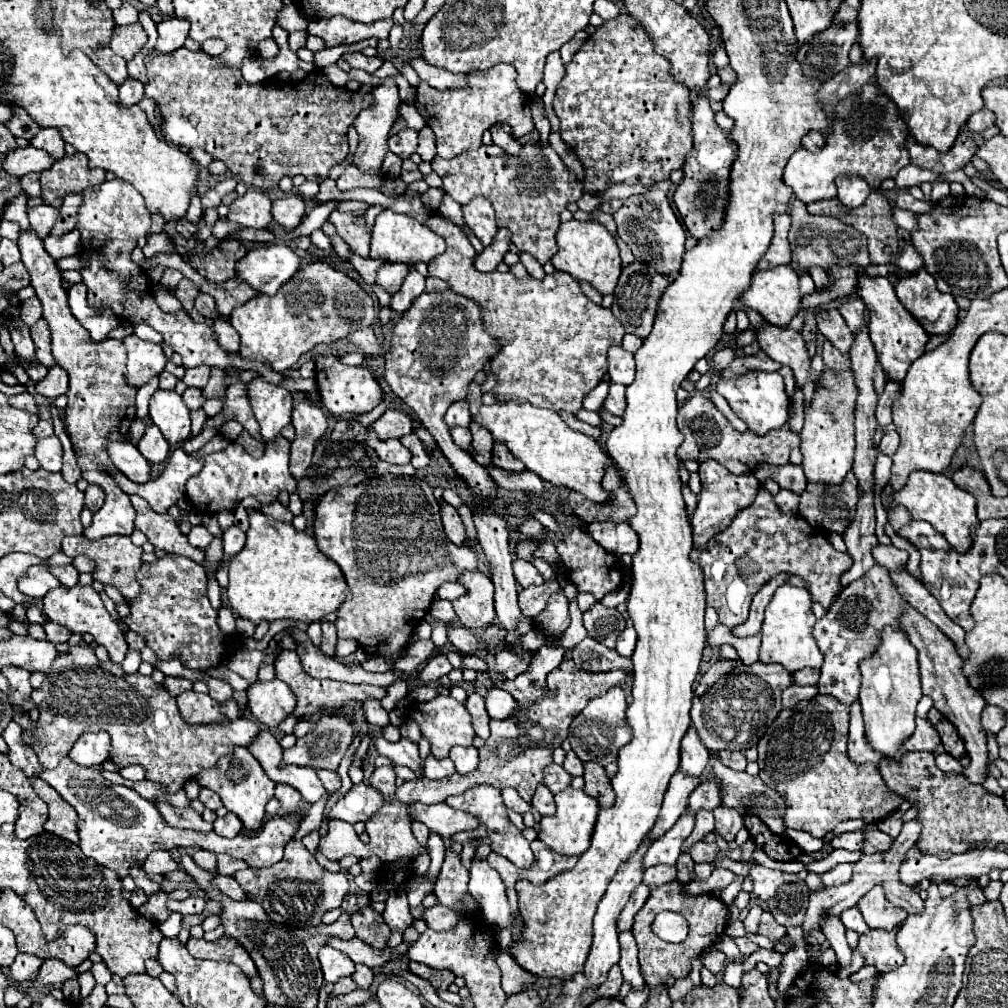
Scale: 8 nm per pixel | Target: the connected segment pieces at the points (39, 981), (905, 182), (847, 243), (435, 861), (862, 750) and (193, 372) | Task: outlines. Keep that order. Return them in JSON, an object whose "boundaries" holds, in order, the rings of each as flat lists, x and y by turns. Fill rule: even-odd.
{"boundaries":[[[48,958,48,960,44,960,42,968,38,970,38,976,34,980,34,988,62,984,68,978,76,978,76,972,70,966,66,966,64,962,58,962,56,958]],[[908,164,900,170,900,188,910,188,910,186,920,186,922,182,934,182,938,176,934,172,922,170,914,164]],[[792,200,790,204,790,216,792,216,792,228,790,228,790,248,794,256,794,268,806,272,810,266,822,266,828,268,832,264,838,266,870,266,868,258,868,242,862,232,858,232,852,226,846,226,838,218,832,216,812,216,806,210,806,204,800,200]],[[430,832,430,838,428,838,428,852,430,852,430,858,432,858,432,864,430,864,430,870,426,872,428,876,438,876,440,868,442,868,442,862,444,862,444,842,442,838,436,834,436,832]],[[856,700,850,706,850,740,848,740,848,756,856,764,878,764,882,754,878,750,872,750,866,742,866,732,864,732,864,722,862,722,862,712,860,712,860,702]],[[210,366,190,368,190,370,186,370,184,384,186,384,186,386,198,386,198,388,204,388,204,386,208,384,208,380,210,380,210,372,212,372]]]}

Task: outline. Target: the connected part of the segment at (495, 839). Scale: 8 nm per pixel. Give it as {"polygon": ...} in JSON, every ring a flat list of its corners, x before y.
{"polygon":[[480,784,480,786,474,786,470,790,466,790,464,794,458,794,458,796,450,796,446,798,446,804,450,804,452,808,458,808,458,810,466,810,474,816,480,818,480,824,488,828,488,838,492,840,492,850,506,856,512,864,516,864,518,868,530,868,534,864,534,854,530,850,530,844,528,840,522,836,522,832,510,822,508,814,506,814,506,806,502,802,502,796,500,796,500,790,496,790,494,786,490,784]]}

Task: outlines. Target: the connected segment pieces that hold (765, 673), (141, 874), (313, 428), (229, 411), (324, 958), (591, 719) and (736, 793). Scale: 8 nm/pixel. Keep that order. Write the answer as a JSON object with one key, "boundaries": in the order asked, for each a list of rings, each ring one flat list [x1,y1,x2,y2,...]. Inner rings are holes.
{"boundaries":[[[740,664,732,668,730,674,722,676,702,698,692,704,692,722,698,730,698,736,706,744,706,748,718,750,748,750,756,746,766,728,776,720,782,710,782,692,792,684,800,686,816,686,820,672,814,668,804,668,790,676,780,664]],[[132,866,132,868,130,868,130,876,132,876,134,884,136,884,138,888,142,888,146,894,154,894,154,892,160,890,160,884,152,882,152,880,148,878,148,874,142,870,142,866]],[[304,400,292,412,292,426,296,428,296,438,292,442,290,472,296,480,302,480,310,466,314,444,328,432,328,422,318,402]],[[234,384,226,390,224,396,224,410,222,410,224,420,236,420,240,422,256,440,262,440,260,436,260,426,250,410,250,404,246,400,246,388,244,384]],[[324,946,318,954,320,964,322,964,322,972,326,982,338,982,344,976,352,976,354,974,354,962,342,954,340,950,334,950,332,946]],[[612,686,604,696,592,698,586,708,574,718,568,730,568,742,572,744,574,754,582,762,598,762,600,766,608,766,618,758,618,750,622,744,630,742,630,730,626,726,626,698,620,686]],[[718,760,714,762,714,774,718,782,722,782,722,804,726,808,734,808,740,814,754,814,758,816,774,834,786,836,786,826,784,826,784,800,780,798,778,792,774,792,770,786,766,786,760,776,750,776,748,772,734,772,726,766,722,766]]]}

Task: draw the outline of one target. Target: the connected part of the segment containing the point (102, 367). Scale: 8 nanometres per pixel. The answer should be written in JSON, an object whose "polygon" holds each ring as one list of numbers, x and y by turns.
{"polygon":[[22,232,18,240,22,262,26,270,30,272,32,286,36,288,36,296,40,298,44,306,44,320,50,326,52,332,52,354,68,372,70,388,68,388,68,408,66,408,66,428,74,446,74,452,78,456,78,466,82,470,82,477,89,484,97,484,106,492,104,506,94,514,92,526,84,530,86,538,98,540,102,536,122,534,130,536,134,530,134,518,136,512,132,508,130,496,124,494,118,486,118,482,108,474,112,466,112,460,106,452,108,440,130,440,130,424,136,416,136,386,128,384,126,380,126,350,122,346,122,340,102,340,94,342,90,334,86,334,86,328,80,326,80,322,70,314,68,306,68,294,62,288,60,272,56,268,54,258,44,250,42,240,36,238,36,234]]}

